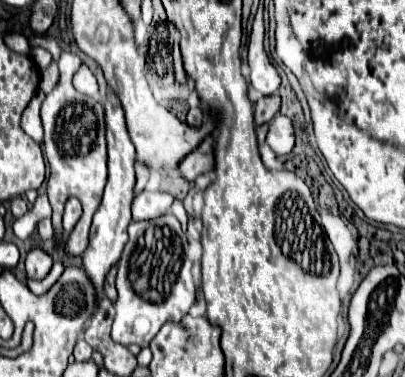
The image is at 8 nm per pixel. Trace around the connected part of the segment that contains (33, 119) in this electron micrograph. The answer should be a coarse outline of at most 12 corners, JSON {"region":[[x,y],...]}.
{"region":[[44,93],[32,97],[22,113],[22,129],[42,141],[40,105]]}

